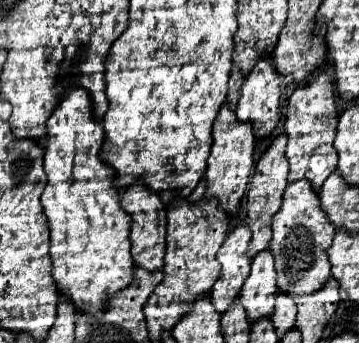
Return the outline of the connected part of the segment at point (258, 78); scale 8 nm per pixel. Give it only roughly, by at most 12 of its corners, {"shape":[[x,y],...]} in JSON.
{"shape":[[262,55],[244,79],[236,117],[268,137],[284,113],[292,77]]}

